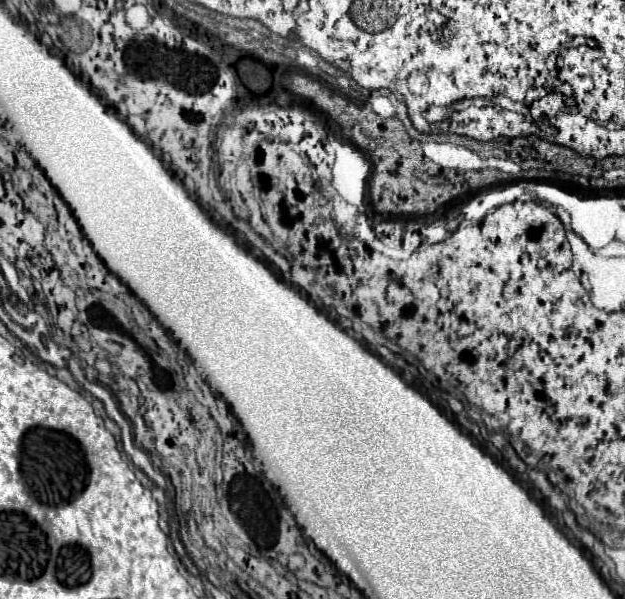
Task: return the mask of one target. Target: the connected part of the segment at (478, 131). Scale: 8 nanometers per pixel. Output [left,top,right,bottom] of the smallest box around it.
[450,106,504,142]

